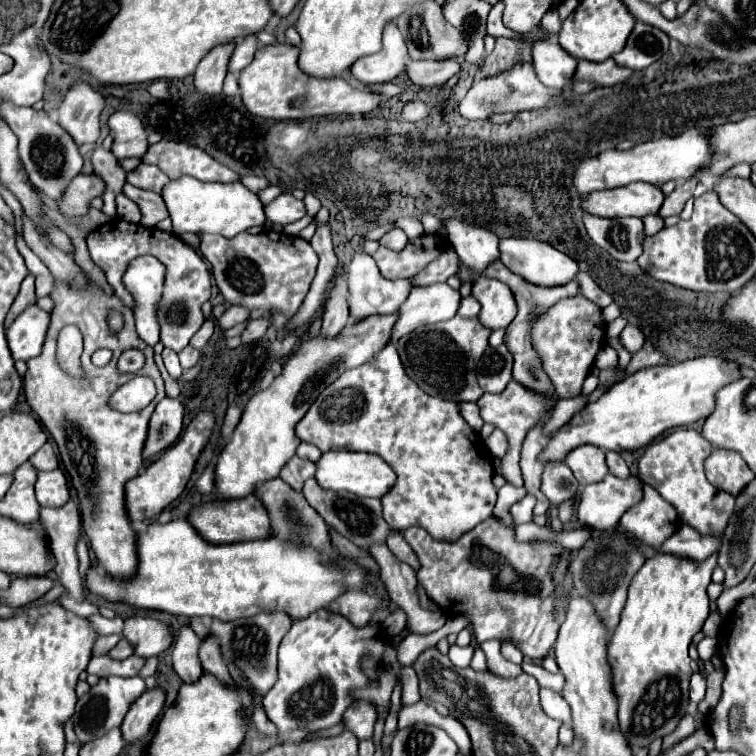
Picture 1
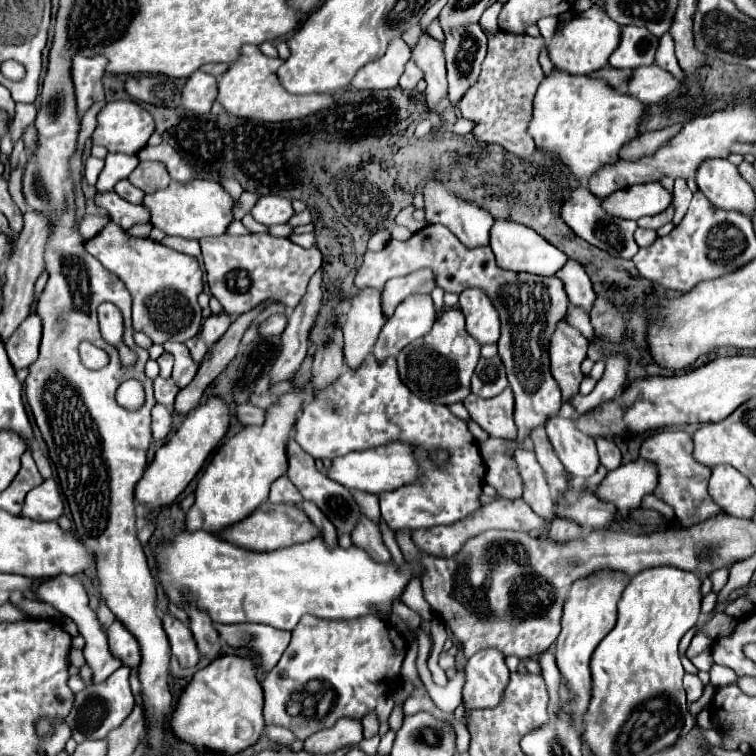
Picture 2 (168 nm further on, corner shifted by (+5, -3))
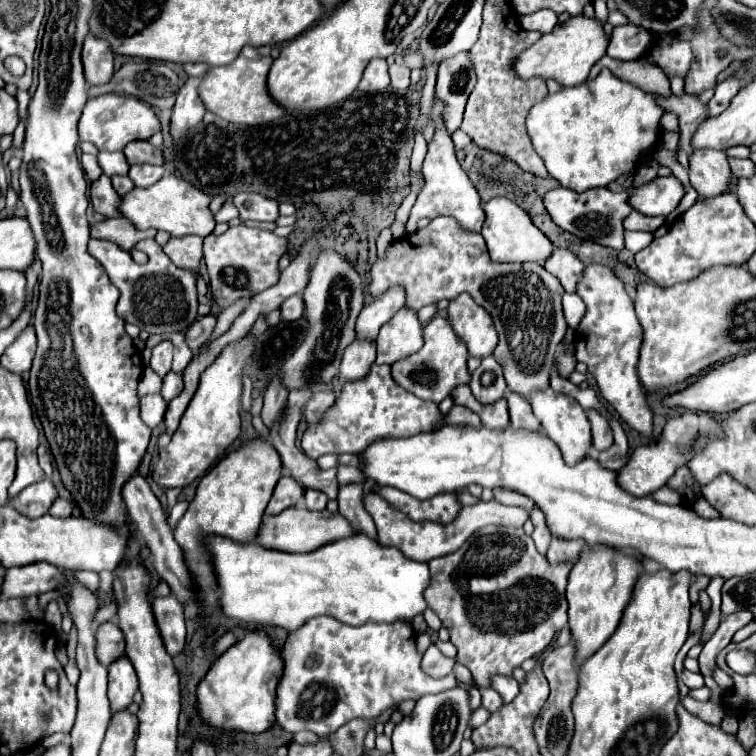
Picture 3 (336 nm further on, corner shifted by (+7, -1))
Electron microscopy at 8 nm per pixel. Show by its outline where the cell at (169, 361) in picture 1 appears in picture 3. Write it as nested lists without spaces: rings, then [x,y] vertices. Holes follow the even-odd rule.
[[[162,341],[152,349],[152,357],[148,361],[148,367],[156,375],[164,377],[170,371],[170,365],[172,365],[172,343],[170,341]]]

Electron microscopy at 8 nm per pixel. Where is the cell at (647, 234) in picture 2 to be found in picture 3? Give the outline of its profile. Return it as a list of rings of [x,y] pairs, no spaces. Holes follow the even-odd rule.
[[[626,231],[624,233],[624,247],[630,249],[632,253],[638,253],[640,249],[644,249],[646,245],[650,245],[652,241],[652,233],[648,231]]]

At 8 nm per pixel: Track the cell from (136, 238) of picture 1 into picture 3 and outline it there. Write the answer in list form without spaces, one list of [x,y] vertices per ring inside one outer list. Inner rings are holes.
[[[90,239],[88,241],[90,255],[102,263],[110,281],[120,291],[116,313],[126,323],[132,323],[148,333],[160,333],[160,335],[170,333],[170,331],[184,333],[196,319],[196,309],[198,309],[196,275],[192,271],[176,267],[154,239],[140,241],[136,245],[136,249],[144,251],[148,255],[146,265],[134,263],[130,253],[112,241],[104,241],[104,239]]]

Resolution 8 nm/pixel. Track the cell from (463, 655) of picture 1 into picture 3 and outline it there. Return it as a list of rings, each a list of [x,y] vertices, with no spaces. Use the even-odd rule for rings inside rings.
[[[314,617],[312,621],[306,621],[304,627],[296,629],[296,633],[288,635],[286,645],[282,649],[282,657],[286,669],[278,685],[276,721],[282,725],[282,729],[290,733],[308,729],[316,735],[328,735],[356,717],[372,719],[406,699],[416,701],[422,695],[440,693],[457,685],[454,675],[432,679],[422,671],[420,667],[422,653],[416,649],[414,629],[406,621],[364,623],[360,627],[352,627],[336,621],[334,617]]]

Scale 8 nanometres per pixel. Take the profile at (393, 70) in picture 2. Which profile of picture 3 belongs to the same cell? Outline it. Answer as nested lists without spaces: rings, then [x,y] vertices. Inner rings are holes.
[[[372,59],[362,75],[358,89],[364,93],[376,93],[376,91],[384,91],[388,85],[390,85],[390,77],[388,77],[386,59]]]

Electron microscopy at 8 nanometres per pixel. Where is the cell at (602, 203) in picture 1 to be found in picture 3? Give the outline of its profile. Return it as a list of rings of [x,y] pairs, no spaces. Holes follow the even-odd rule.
[[[656,177],[654,181],[632,189],[630,203],[644,215],[670,215],[684,197],[684,185],[674,177]]]

